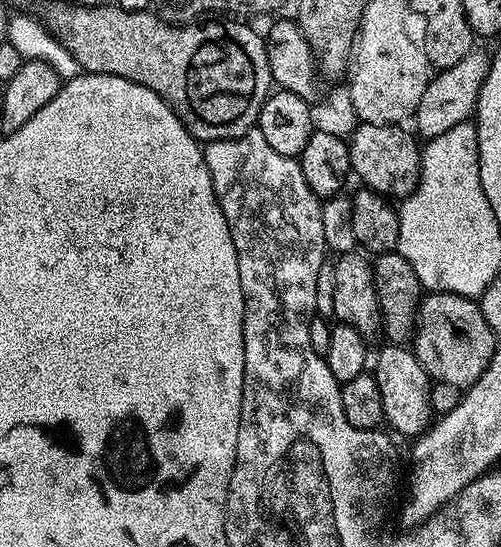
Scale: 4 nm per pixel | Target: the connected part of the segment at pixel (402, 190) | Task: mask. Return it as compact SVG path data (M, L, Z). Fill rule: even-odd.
M359 123L349 137L351 146L351 168L354 176L360 177L362 184L375 193L382 193L384 197L391 199L405 199L415 191L419 185L419 172L423 167L423 154L420 142L416 134L410 129L403 129L402 124L398 125L364 125Z

